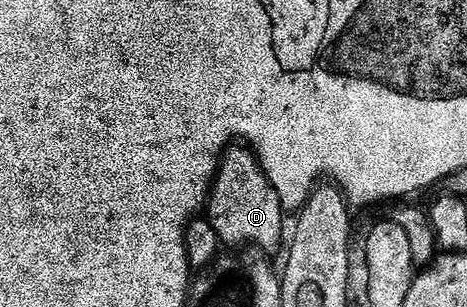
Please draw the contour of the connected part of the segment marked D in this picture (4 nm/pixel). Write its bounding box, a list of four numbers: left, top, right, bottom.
[207,143,287,254]

